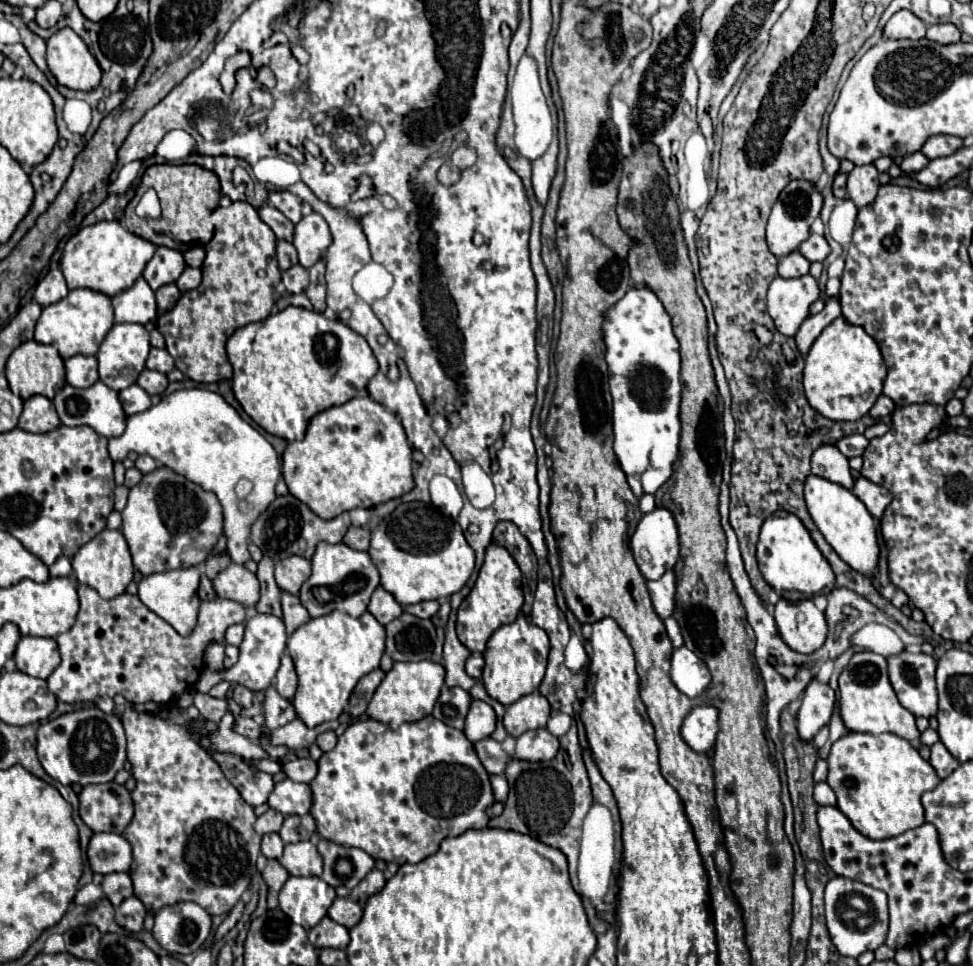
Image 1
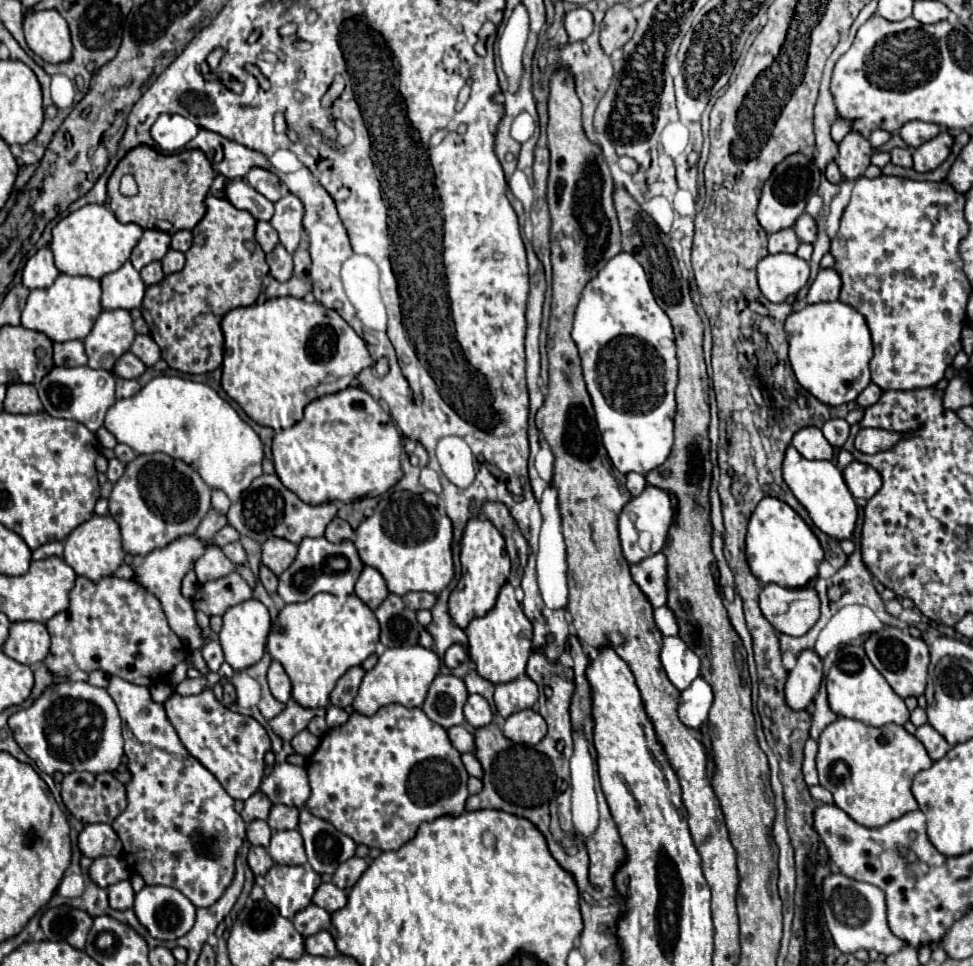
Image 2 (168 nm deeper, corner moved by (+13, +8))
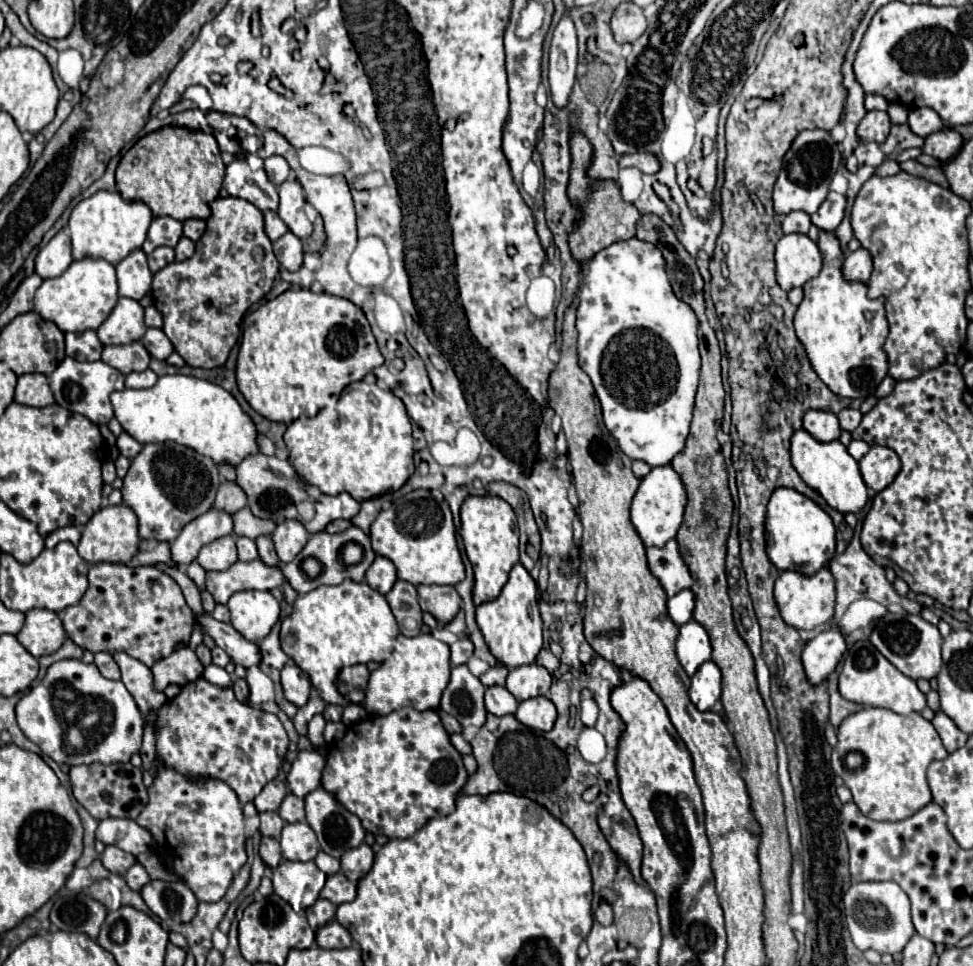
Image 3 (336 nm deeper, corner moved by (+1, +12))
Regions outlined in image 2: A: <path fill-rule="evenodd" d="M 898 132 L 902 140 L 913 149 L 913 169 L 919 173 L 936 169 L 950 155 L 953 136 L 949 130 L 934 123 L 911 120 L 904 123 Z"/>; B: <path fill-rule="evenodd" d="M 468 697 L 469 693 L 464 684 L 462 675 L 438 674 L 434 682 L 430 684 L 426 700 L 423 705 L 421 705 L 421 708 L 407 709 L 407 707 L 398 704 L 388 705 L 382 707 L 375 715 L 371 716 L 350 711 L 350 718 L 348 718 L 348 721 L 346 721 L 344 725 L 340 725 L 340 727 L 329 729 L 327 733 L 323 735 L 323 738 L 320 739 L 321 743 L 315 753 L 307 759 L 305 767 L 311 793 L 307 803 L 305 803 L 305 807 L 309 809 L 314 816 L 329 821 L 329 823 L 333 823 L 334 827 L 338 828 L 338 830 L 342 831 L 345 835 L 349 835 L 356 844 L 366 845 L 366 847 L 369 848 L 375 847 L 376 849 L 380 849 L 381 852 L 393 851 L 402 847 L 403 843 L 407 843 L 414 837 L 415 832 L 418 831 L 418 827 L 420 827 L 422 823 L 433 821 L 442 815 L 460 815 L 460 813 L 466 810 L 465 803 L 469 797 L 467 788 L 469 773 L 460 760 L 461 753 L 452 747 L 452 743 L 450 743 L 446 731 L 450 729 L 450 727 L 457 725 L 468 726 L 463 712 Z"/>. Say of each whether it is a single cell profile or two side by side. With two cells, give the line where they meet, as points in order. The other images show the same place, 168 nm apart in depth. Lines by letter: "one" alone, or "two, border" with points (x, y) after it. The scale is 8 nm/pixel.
A: two, border (942, 129), (932, 138), (913, 149)
B: two, border (421, 708), (433, 722), (447, 729)

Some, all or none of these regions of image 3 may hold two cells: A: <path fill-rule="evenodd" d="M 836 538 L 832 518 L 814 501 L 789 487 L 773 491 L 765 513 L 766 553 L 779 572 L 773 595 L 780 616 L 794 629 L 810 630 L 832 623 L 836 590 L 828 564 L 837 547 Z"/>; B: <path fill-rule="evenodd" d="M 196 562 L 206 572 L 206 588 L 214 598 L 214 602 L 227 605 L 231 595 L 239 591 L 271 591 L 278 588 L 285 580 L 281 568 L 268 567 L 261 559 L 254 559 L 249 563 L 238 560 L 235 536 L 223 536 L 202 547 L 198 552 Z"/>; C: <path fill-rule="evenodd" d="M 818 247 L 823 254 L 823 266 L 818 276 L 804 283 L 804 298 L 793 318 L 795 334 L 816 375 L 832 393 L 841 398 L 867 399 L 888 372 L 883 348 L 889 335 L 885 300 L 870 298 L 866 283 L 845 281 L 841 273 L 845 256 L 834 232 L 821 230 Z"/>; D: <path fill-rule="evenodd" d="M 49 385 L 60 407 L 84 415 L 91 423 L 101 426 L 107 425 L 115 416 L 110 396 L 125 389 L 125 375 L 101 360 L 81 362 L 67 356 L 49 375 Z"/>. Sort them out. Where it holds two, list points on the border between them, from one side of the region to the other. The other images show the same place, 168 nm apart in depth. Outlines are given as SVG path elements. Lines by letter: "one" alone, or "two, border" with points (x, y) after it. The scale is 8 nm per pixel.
A: two, border (827, 565), (820, 567), (810, 574), (793, 570), (779, 572)
B: two, border (238, 560), (224, 570), (210, 570), (207, 572)
C: one
D: one

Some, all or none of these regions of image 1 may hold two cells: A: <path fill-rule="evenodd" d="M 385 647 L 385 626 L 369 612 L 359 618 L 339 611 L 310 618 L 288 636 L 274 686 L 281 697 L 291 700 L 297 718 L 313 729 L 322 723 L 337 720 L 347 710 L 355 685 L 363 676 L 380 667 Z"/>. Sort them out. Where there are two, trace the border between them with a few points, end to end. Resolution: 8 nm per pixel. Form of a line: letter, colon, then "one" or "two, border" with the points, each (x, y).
A: two, border (286, 651), (292, 660), (297, 675), (297, 683), (292, 700)

